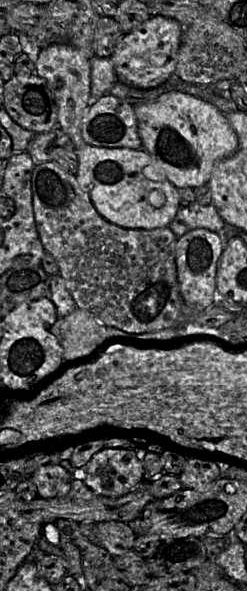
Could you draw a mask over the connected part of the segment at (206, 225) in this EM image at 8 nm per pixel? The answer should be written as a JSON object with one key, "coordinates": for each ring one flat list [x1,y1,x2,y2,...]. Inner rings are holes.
{"coordinates":[[194,202,187,207,181,207,168,227,178,239,194,229,219,233,224,226,225,221,213,204,200,205]]}

